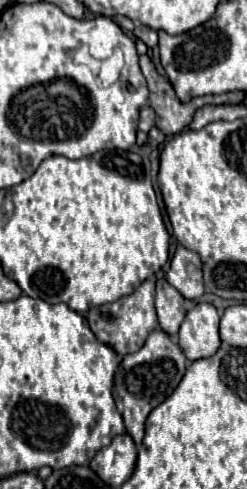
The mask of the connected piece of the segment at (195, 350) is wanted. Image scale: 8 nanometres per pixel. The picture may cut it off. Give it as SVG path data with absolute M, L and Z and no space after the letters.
M198 303L186 313L184 323L180 325L178 345L188 361L212 357L212 353L216 353L220 347L218 323L220 317L216 307L210 303Z

